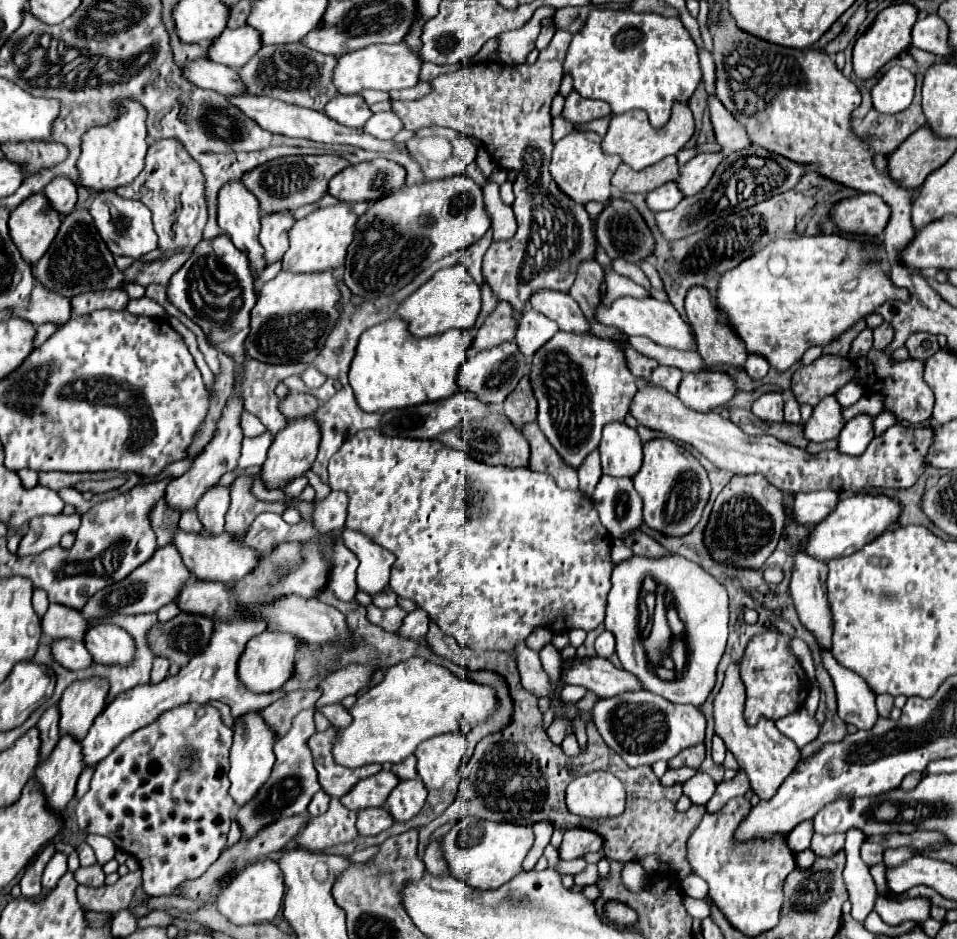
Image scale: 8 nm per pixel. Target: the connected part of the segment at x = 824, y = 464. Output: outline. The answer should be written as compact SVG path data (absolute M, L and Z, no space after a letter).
M648 384L644 390L638 390L630 412L640 420L640 424L652 428L652 430L660 430L664 432L668 438L672 440L680 440L686 444L692 444L702 456L706 456L710 462L714 462L718 468L728 470L732 474L762 474L766 476L766 480L770 484L774 484L778 490L786 492L786 494L800 494L800 492L816 492L816 490L846 490L846 492L862 492L864 488L910 488L914 486L914 482L918 480L920 472L924 468L928 468L926 456L930 452L930 446L934 444L934 430L932 426L920 426L920 428L912 428L912 426L902 426L902 424L894 424L890 426L886 432L882 432L878 438L874 438L870 442L870 446L866 448L866 452L862 456L848 456L848 454L840 454L838 450L824 450L820 454L810 454L804 448L798 448L794 444L788 444L784 440L778 440L774 436L762 434L762 436L748 436L740 426L736 426L730 420L724 420L720 414L716 412L696 412L696 410L688 410L678 396Z

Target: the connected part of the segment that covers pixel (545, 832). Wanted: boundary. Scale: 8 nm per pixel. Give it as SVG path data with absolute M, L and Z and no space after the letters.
M540 820L540 822L534 824L536 840L534 840L534 846L532 846L530 854L526 856L526 862L522 864L522 866L526 866L526 870L532 870L534 864L538 862L538 858L544 854L544 848L550 844L552 832L554 832L554 822L550 822L550 820Z

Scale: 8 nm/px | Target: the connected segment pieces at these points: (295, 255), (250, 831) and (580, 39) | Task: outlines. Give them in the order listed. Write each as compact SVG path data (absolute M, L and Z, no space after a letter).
M338 202L328 208L318 208L312 214L298 220L290 230L290 248L282 258L282 268L288 272L324 272L344 266L348 246L356 236L358 214L352 212L350 202Z
M308 708L308 710L302 710L292 720L290 732L286 736L282 736L280 740L276 740L276 744L274 744L276 764L270 774L270 780L258 790L258 794L252 798L252 802L242 806L236 814L236 820L242 826L244 838L254 836L260 830L260 826L268 826L270 822L274 822L278 818L306 814L306 808L308 808L312 796L320 790L318 772L314 768L314 756L308 748L308 738L314 734L314 730L316 730L314 710Z
M592 10L588 14L582 32L570 42L564 72L572 74L574 90L586 98L608 102L612 114L634 108L646 110L654 128L668 122L674 100L688 102L702 78L696 44L680 18L616 10Z

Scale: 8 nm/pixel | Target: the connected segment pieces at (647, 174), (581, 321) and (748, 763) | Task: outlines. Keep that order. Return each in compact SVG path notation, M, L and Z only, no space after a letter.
M666 156L660 162L644 168L632 170L630 166L620 164L612 176L612 186L620 192L642 192L648 194L650 190L662 186L664 182L676 180L680 176L676 156Z
M552 288L536 290L530 296L528 306L558 322L560 330L578 330L578 332L590 330L578 302L568 292L552 290Z
M732 662L726 668L722 688L714 698L716 734L724 740L726 748L736 756L740 768L746 770L752 790L758 792L760 798L770 798L774 796L774 790L778 790L778 786L784 782L784 778L794 770L796 762L802 756L798 746L790 738L786 738L768 718L760 718L758 724L750 726L744 718L744 702L746 702L746 690L740 680L740 664Z

